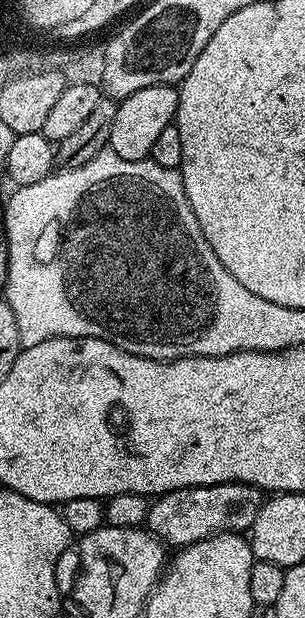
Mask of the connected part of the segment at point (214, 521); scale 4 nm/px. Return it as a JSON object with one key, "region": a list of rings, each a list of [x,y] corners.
{"region":[[[215,484],[197,488],[176,488],[172,492],[163,492],[148,505],[147,531],[159,538],[161,544],[179,550],[187,544],[205,540],[218,533],[247,533],[262,503],[259,488],[248,484]]]}

